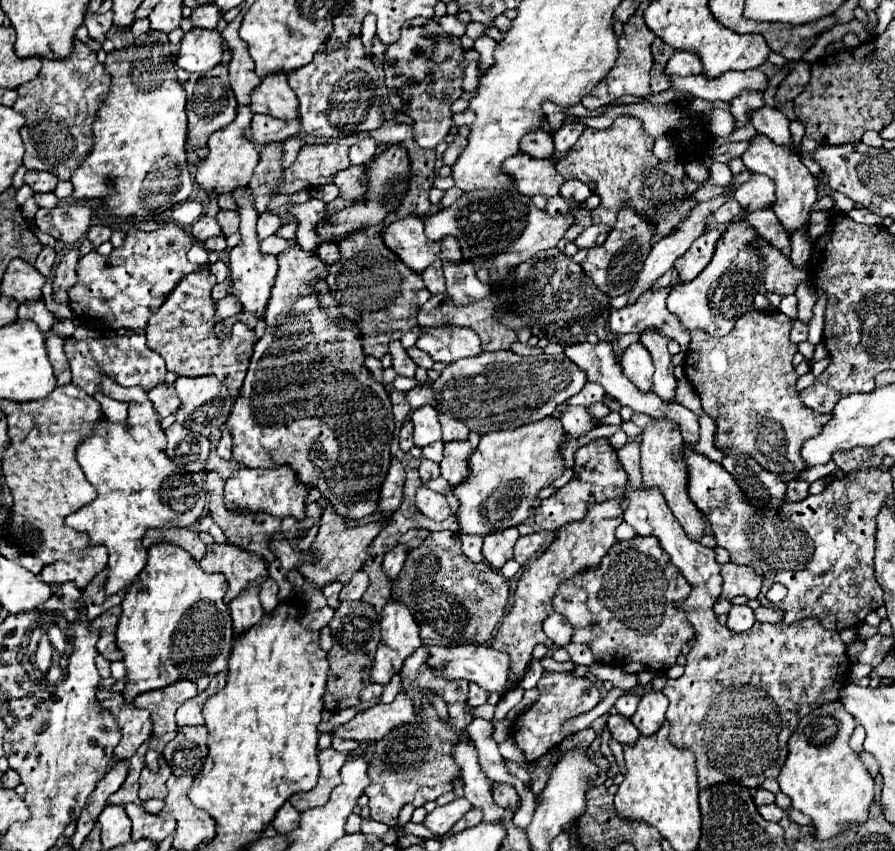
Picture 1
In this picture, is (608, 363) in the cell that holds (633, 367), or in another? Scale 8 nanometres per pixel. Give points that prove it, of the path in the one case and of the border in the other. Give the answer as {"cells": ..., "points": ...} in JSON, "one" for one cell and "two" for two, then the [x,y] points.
{"cells":"two","points":[[619,353],[620,365],[624,370],[624,375],[627,375],[628,379],[642,393],[649,394],[649,392],[653,392]]}

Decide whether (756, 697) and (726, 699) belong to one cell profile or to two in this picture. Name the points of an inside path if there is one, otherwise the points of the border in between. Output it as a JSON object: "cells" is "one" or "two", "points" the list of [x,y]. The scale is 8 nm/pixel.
{"cells":"one","points":[[741,695]]}

